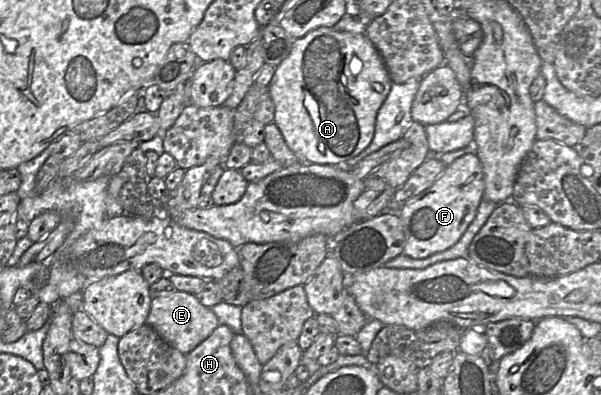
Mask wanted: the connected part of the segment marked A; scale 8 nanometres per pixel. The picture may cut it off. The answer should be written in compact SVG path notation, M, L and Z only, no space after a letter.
M320 27L294 40L289 55L275 68L267 93L275 108L273 123L301 163L335 165L359 155L369 146L375 133L377 113L391 86L386 65L365 34Z

